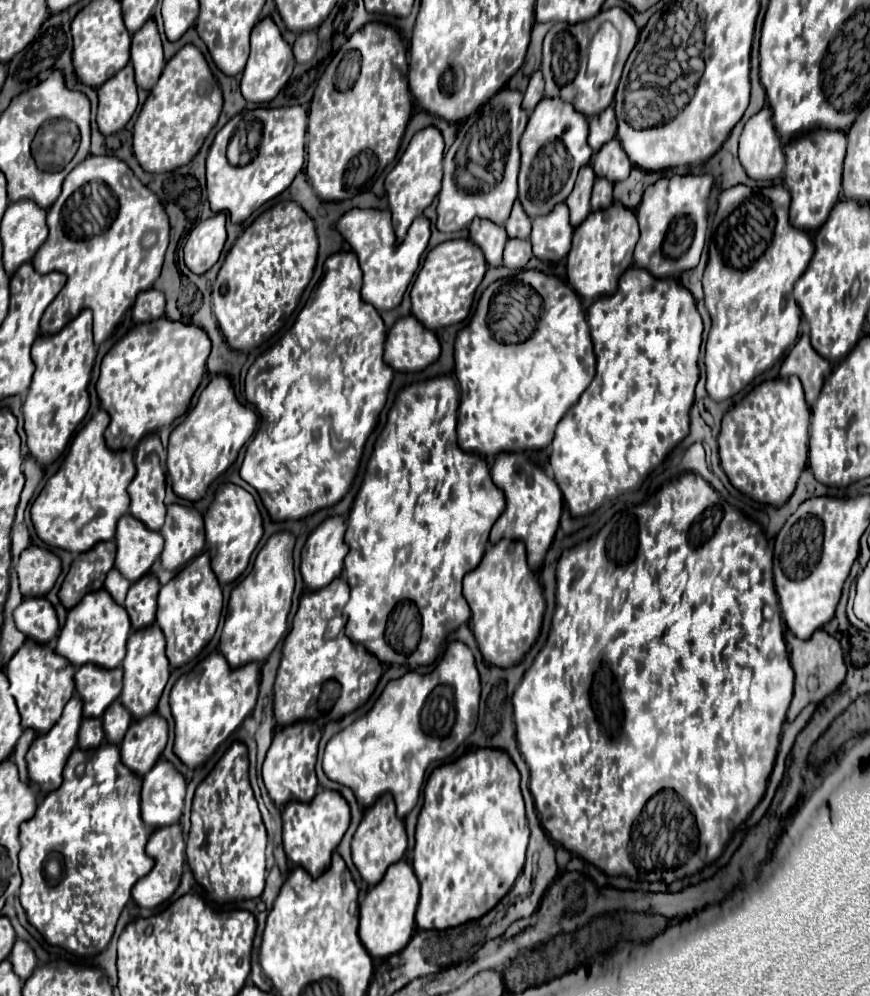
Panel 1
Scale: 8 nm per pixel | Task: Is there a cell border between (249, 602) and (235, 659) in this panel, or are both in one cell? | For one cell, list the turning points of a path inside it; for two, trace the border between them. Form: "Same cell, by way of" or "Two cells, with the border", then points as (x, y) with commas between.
Same cell, by way of (253, 614), (226, 637)

